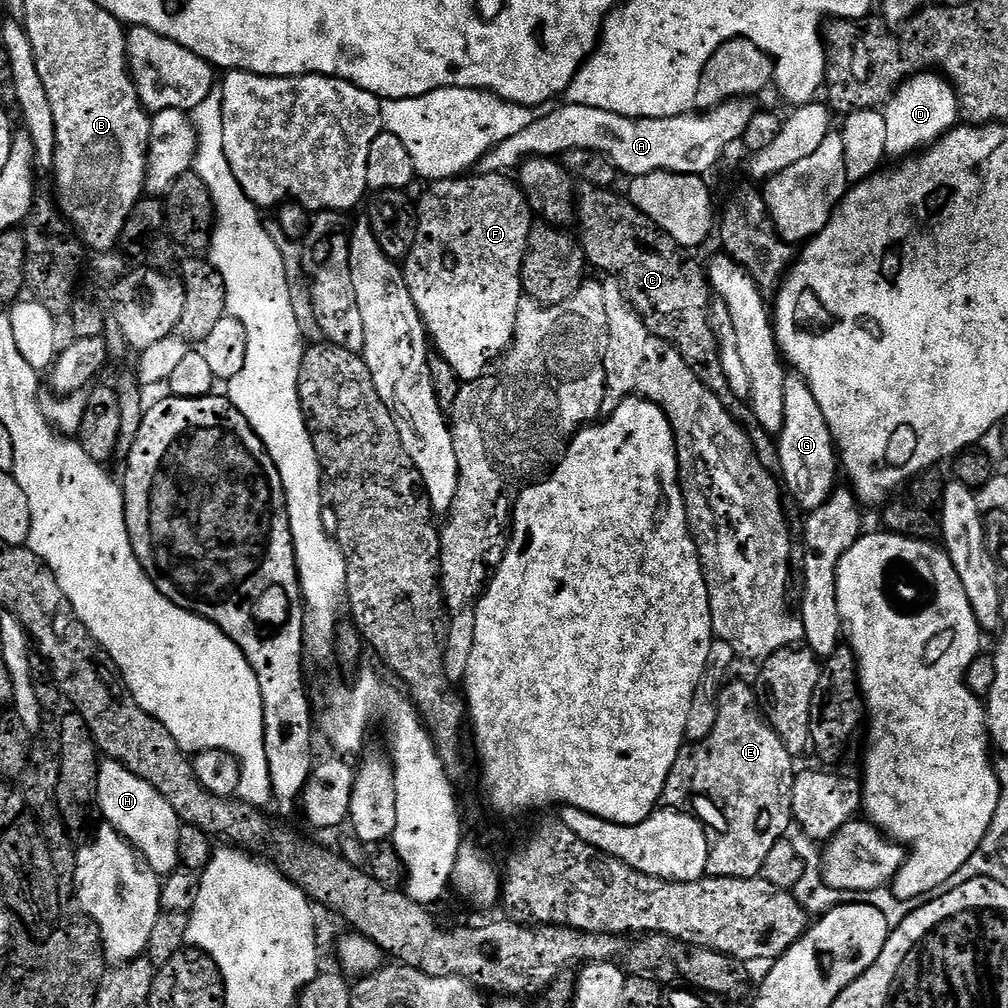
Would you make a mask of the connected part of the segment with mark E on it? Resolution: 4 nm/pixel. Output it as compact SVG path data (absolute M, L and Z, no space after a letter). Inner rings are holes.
M740 680L733 684L725 683L720 689L718 718L714 722L714 730L710 730L704 740L685 743L678 758L674 758L674 766L670 766L666 786L660 795L660 804L665 809L687 812L703 824L708 839L708 876L743 880L755 880L760 876L766 854L770 854L774 842L785 839L786 833L794 824L791 788L798 768L792 764L795 763L790 750L782 746L782 738L774 734L774 730L760 713L753 685L743 684Z

